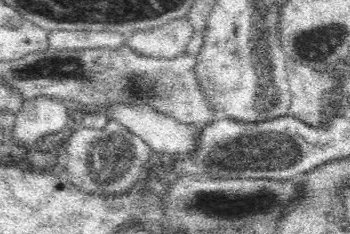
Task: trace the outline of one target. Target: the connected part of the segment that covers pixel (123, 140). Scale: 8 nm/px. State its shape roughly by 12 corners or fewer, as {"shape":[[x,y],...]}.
{"shape":[[109,120],[73,125],[64,174],[106,197],[141,180],[153,152]]}

